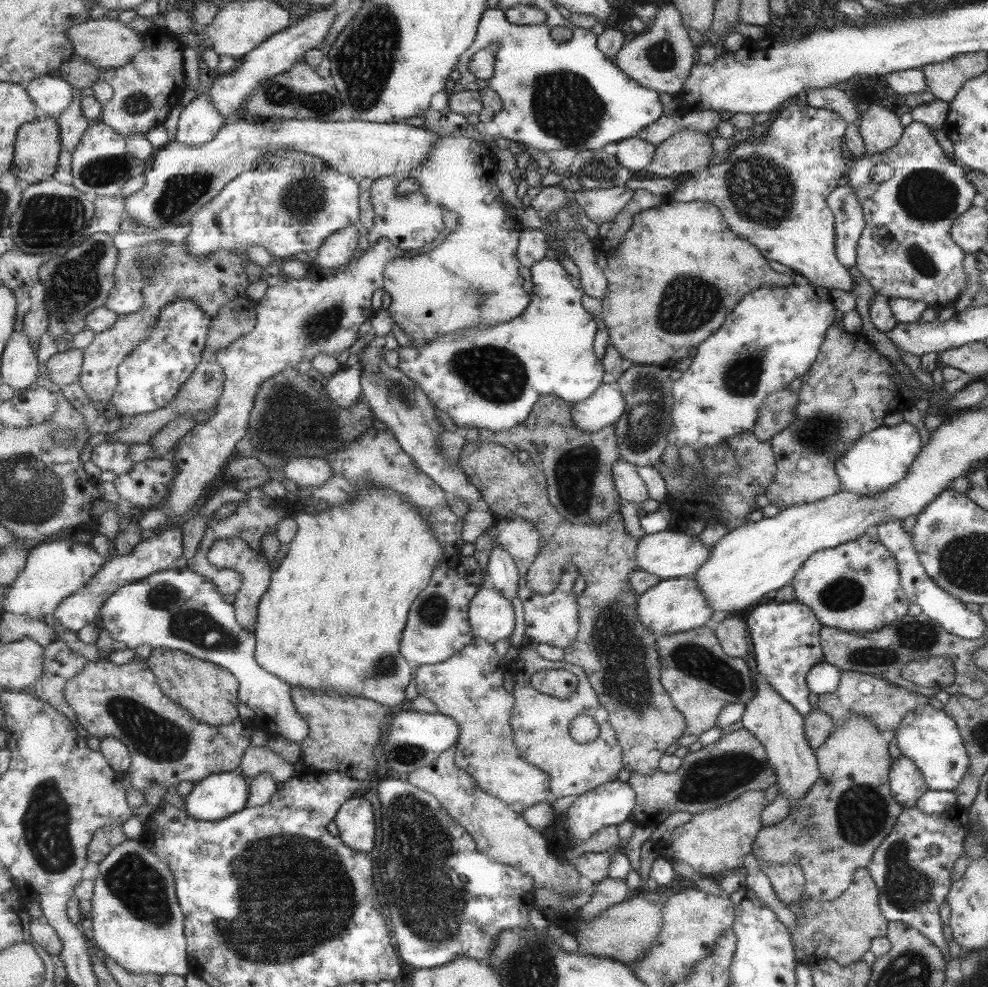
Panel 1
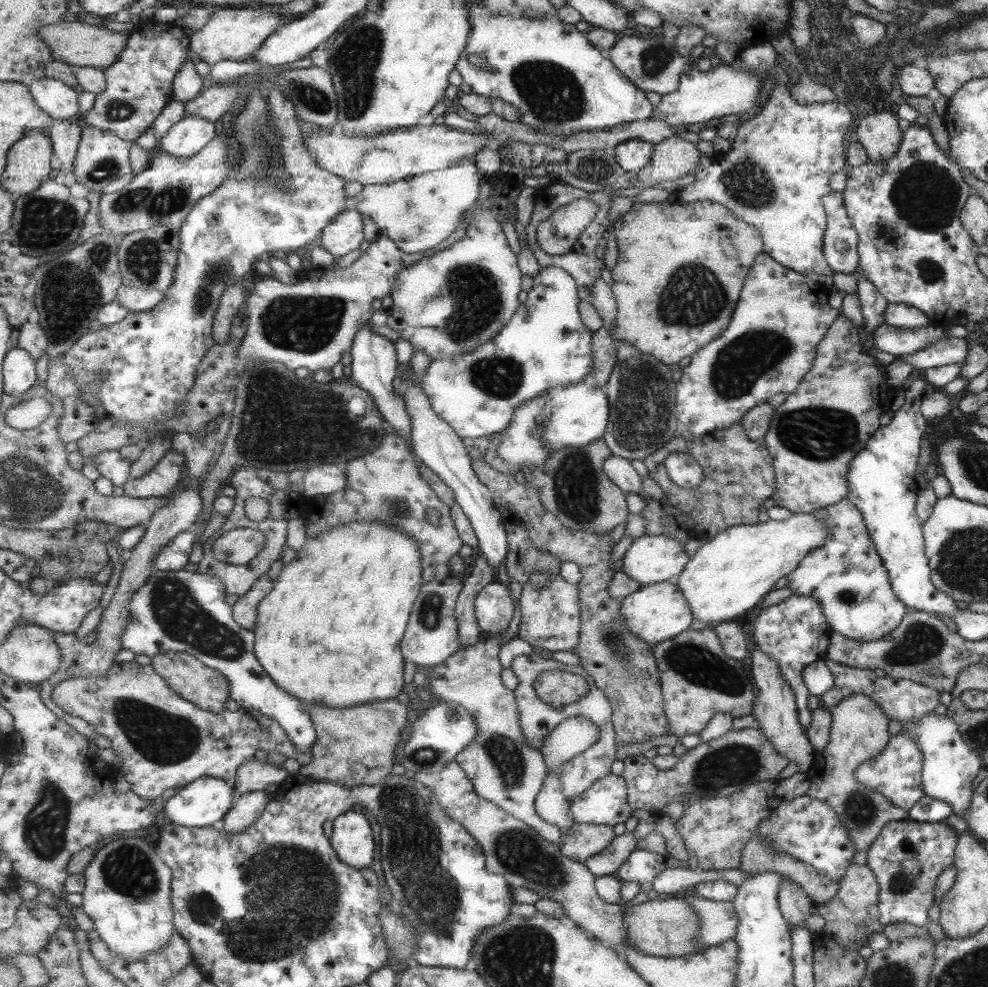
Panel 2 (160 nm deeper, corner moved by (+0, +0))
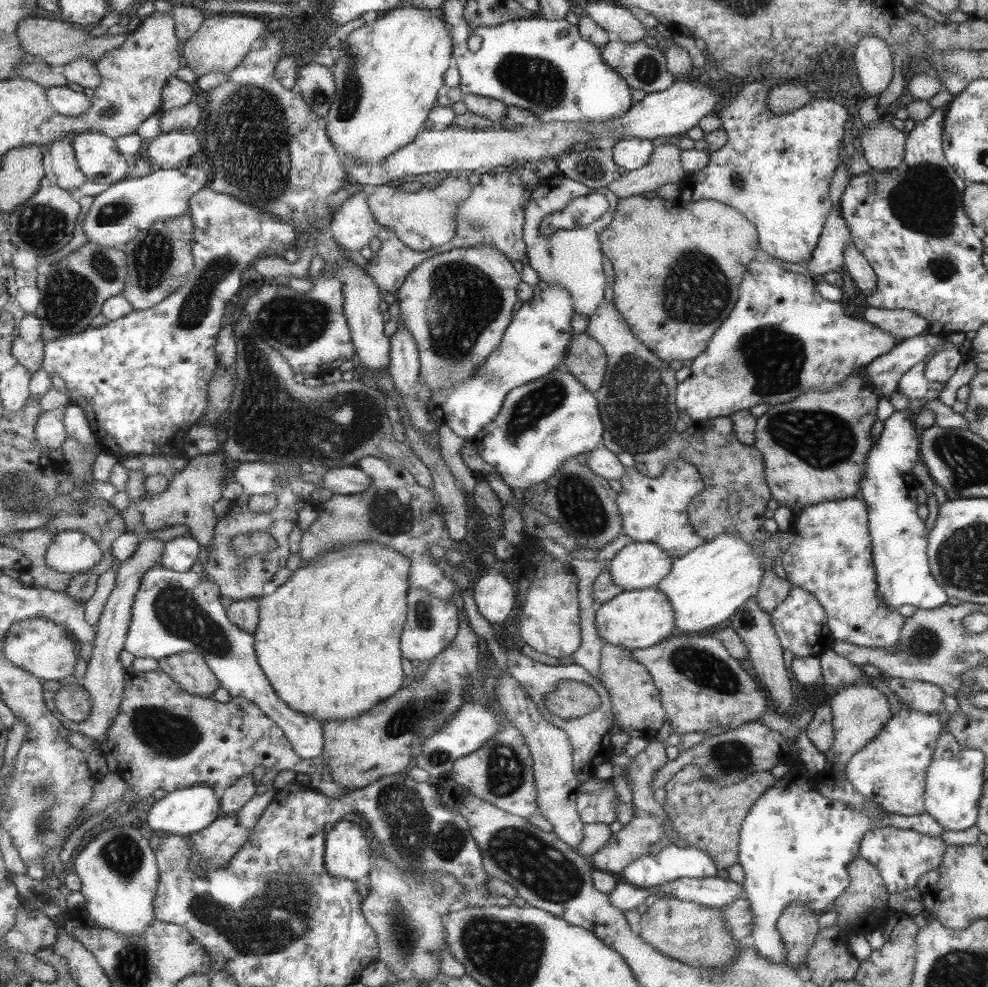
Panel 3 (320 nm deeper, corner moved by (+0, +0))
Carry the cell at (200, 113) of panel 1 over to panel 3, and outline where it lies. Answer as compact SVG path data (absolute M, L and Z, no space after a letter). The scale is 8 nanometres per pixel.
M175 131L153 139L146 155L155 169L171 170L189 162L199 148L199 136L191 131Z

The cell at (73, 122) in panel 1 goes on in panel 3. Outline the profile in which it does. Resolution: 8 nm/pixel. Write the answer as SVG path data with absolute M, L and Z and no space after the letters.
M73 136L61 138L51 144L49 166L57 178L57 184L67 191L79 188L88 181L87 175L79 166L74 146Z

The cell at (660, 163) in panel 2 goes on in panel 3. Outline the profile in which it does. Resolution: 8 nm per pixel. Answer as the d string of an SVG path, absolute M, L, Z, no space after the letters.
M661 144L653 148L650 160L637 170L619 172L606 188L618 199L653 192L668 182L680 183L687 173L679 162L679 147Z

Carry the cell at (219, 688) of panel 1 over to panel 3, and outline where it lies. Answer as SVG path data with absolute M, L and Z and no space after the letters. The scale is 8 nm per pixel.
M179 653L160 661L160 668L191 694L212 697L220 680L199 653Z

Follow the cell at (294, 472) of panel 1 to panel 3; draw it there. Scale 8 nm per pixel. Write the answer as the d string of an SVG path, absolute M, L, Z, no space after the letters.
M357 466L333 468L324 472L321 486L333 494L357 494L365 492L372 484L371 478Z

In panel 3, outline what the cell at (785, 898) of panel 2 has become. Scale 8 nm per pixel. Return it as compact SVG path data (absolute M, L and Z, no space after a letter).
M798 900L790 902L778 918L774 927L781 936L788 966L806 962L807 951L818 933L817 918L818 913L807 910Z

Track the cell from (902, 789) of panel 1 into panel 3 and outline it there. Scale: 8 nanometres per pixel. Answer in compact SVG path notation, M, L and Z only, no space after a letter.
M902 706L869 742L847 761L845 777L859 794L887 813L914 816L924 813L926 769L943 733L936 713Z

